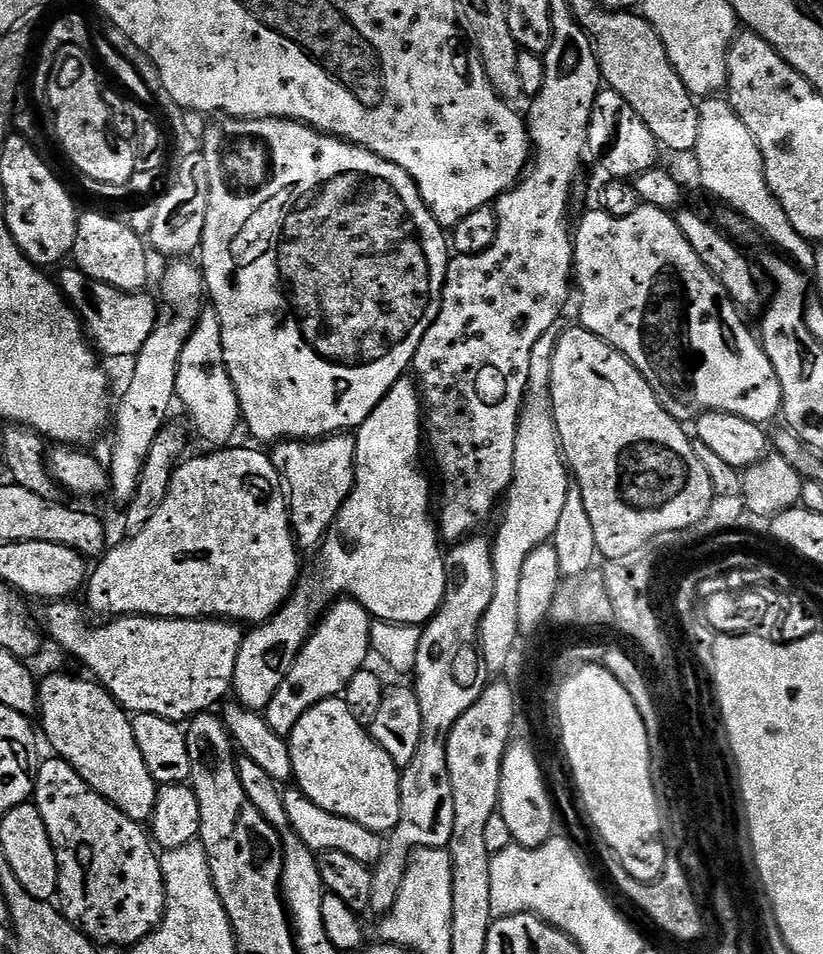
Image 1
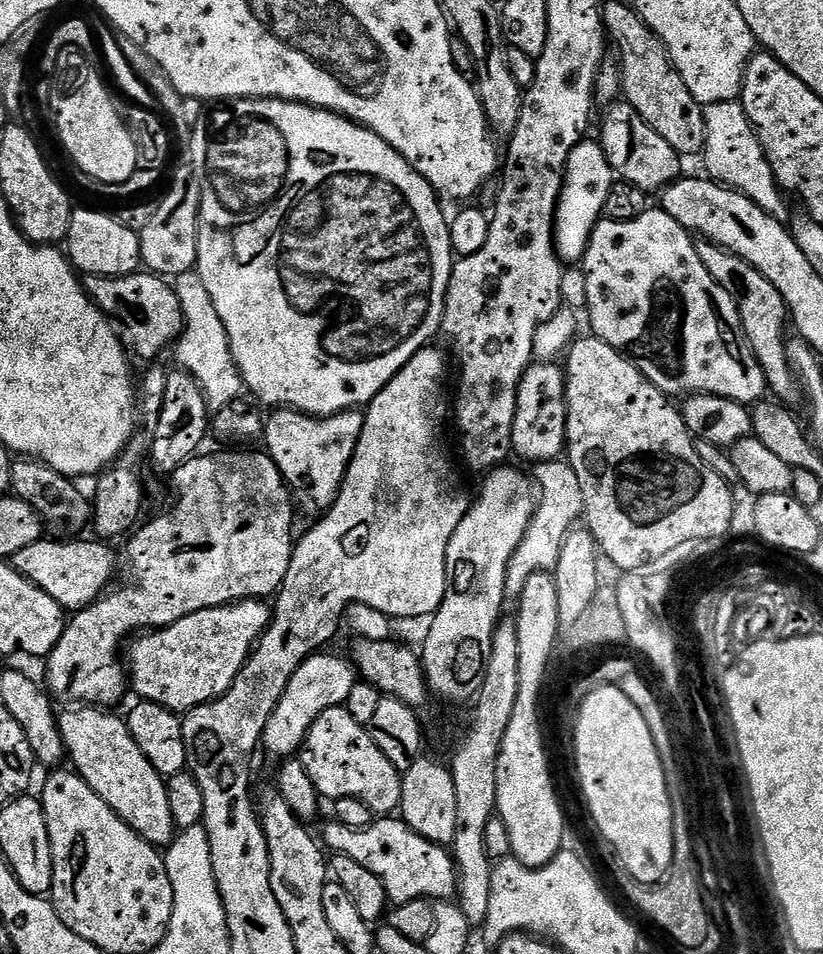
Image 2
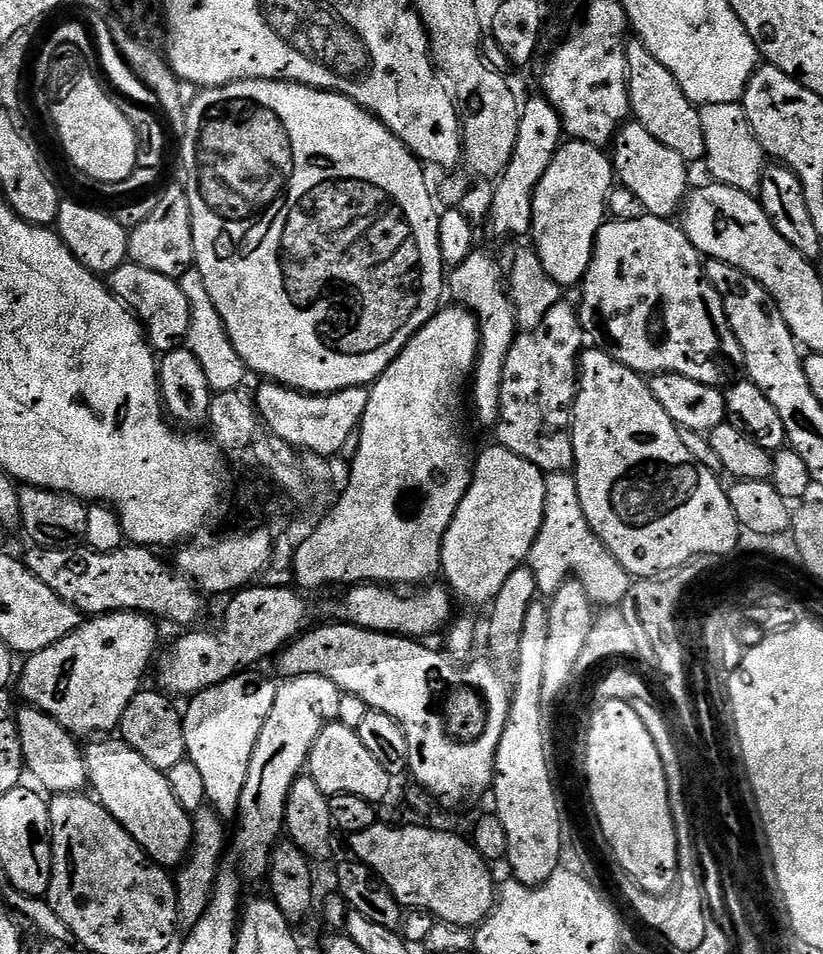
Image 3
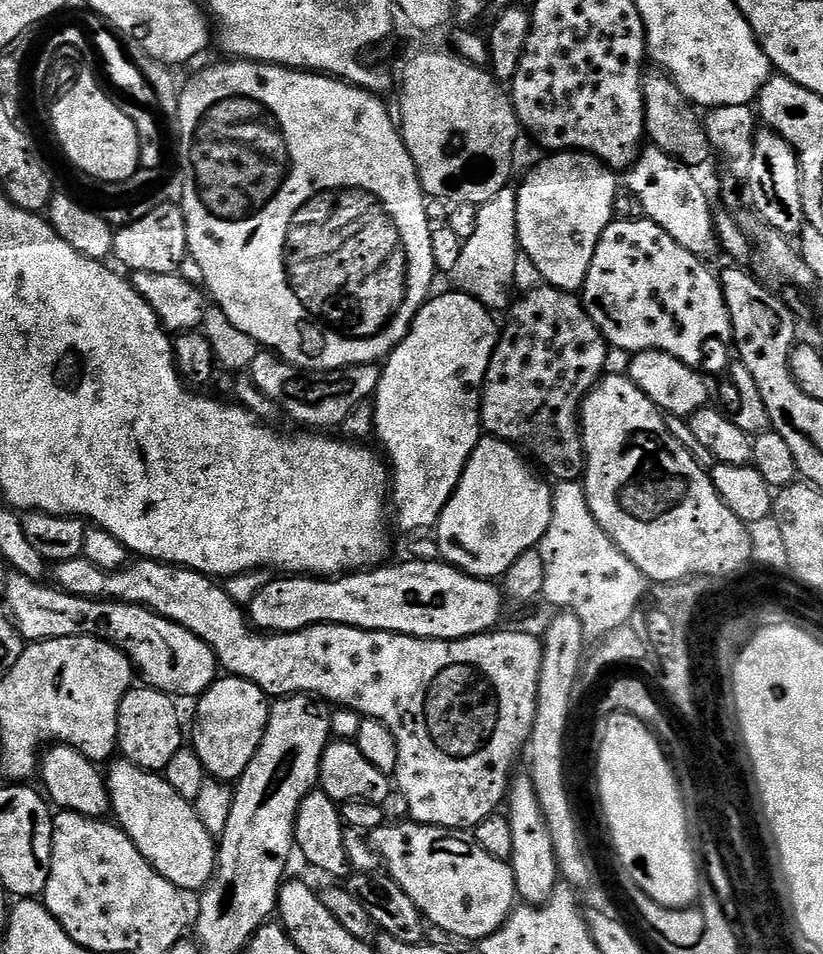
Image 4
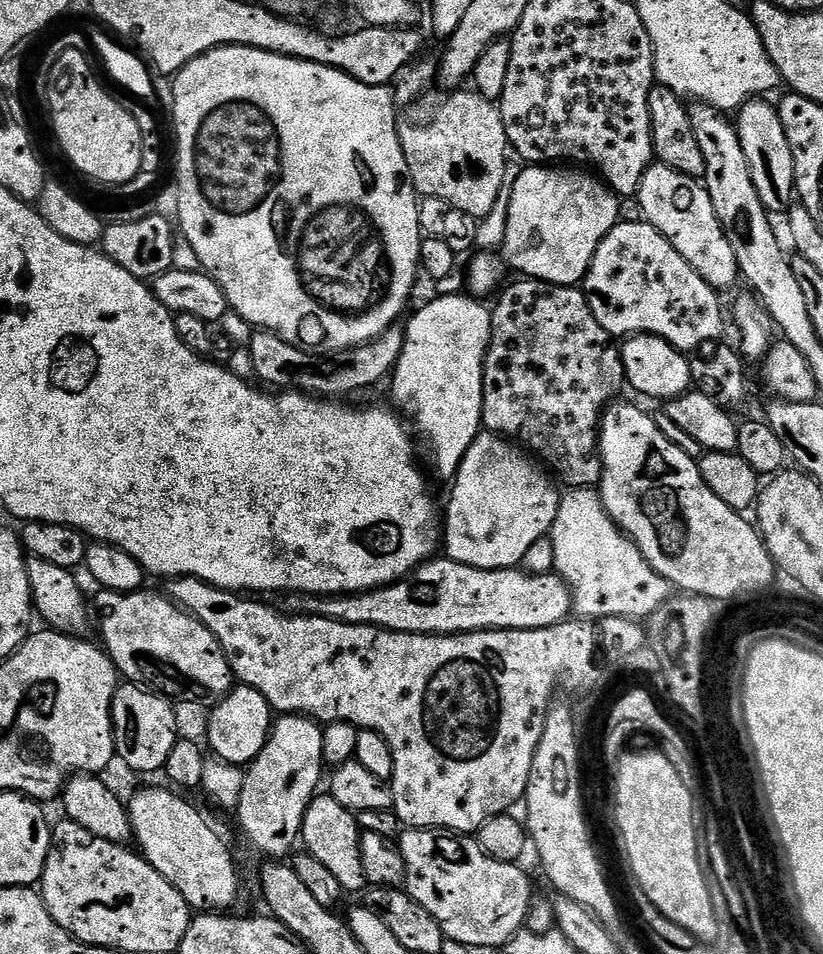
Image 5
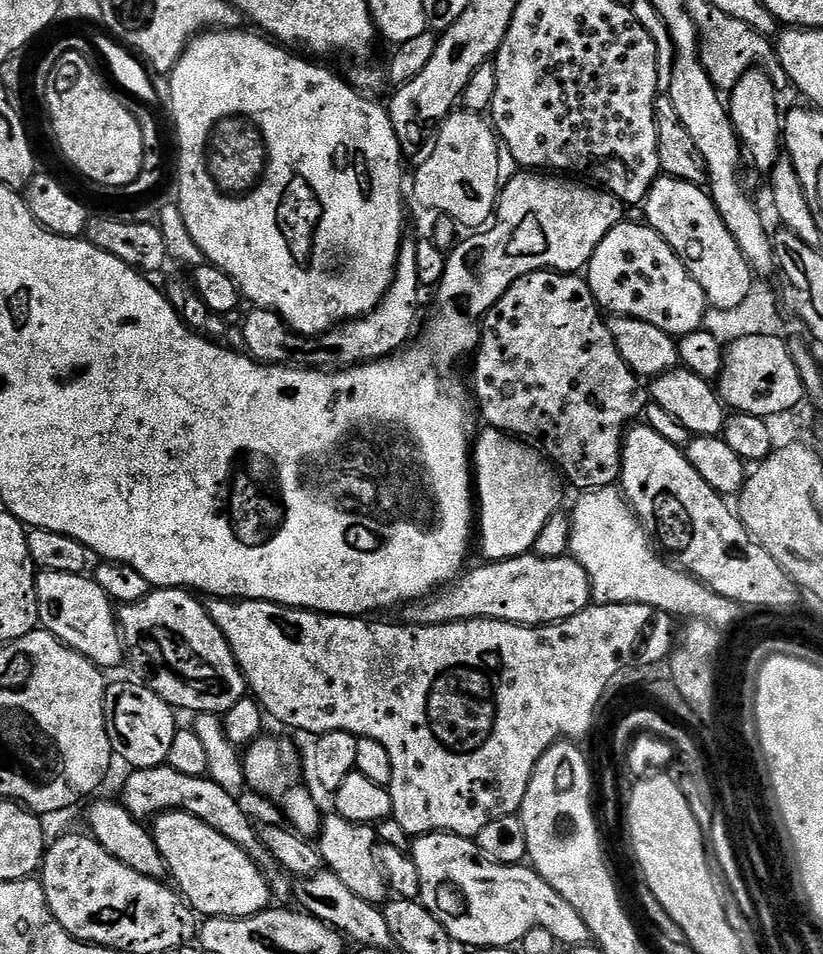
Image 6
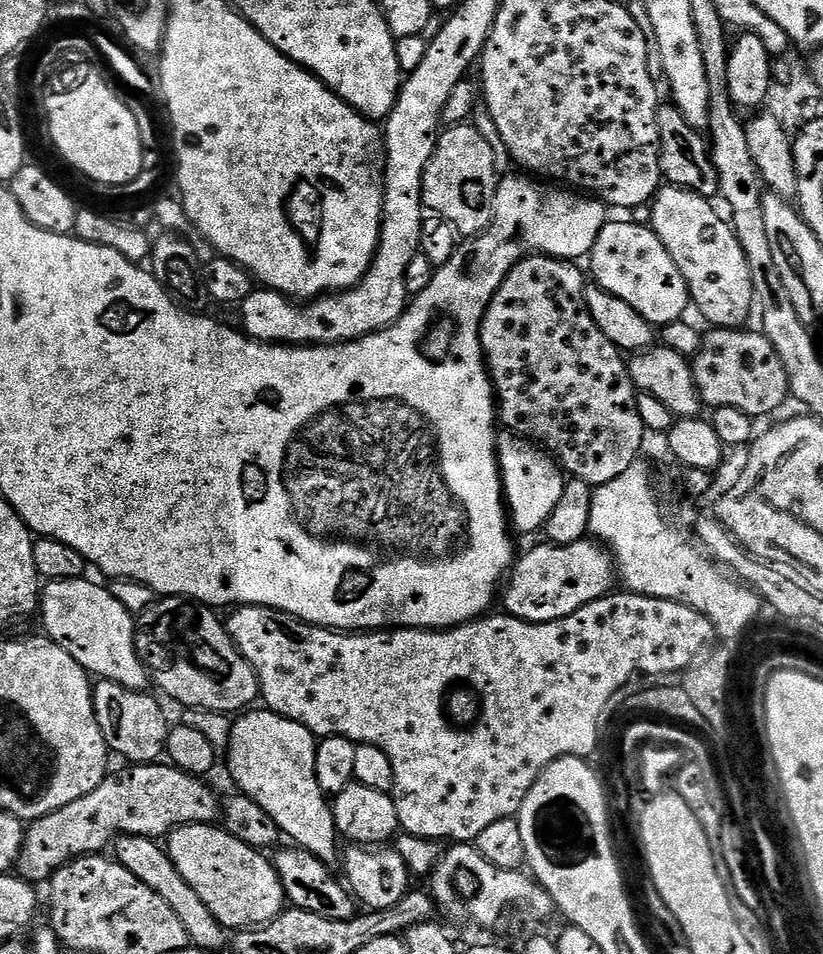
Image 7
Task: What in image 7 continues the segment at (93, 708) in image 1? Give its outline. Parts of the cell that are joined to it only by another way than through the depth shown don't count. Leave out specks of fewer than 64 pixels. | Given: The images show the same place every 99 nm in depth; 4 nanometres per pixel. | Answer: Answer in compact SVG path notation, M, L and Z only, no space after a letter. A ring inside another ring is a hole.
M187 824L167 837L166 851L178 874L190 882L194 894L225 929L256 929L271 923L286 908L286 897L276 865L263 851L234 838L223 827Z

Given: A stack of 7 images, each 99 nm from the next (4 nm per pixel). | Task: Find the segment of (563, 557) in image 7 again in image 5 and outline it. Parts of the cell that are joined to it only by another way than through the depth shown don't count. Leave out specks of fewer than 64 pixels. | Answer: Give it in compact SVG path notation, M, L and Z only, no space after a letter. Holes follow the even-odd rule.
M447 558L429 559L403 580L371 592L343 596L288 594L283 607L292 614L324 616L343 624L370 624L385 632L454 636L485 630L538 630L561 624L573 611L572 592L562 577L515 568L475 568Z

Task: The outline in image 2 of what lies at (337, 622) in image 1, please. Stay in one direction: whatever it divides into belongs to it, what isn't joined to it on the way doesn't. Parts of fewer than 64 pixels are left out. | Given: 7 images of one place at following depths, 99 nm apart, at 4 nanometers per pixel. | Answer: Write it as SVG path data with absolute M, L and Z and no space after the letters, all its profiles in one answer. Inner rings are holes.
M320 650L308 656L294 670L282 698L274 706L270 718L266 722L262 748L265 748L276 762L283 762L295 757L304 747L304 739L308 737L310 726L318 722L326 710L347 705L350 690L358 683L358 673L349 657L335 656L332 650Z

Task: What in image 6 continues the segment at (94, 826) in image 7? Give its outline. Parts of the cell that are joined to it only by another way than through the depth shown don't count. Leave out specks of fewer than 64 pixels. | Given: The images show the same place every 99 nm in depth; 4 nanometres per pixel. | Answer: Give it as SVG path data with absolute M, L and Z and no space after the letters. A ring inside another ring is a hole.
M161 766L159 768L137 768L127 773L124 780L124 797L122 803L131 816L141 822L151 821L161 812L185 812L218 830L222 838L230 838L234 846L238 846L243 852L257 864L268 877L269 881L276 882L282 876L281 869L276 860L266 850L266 846L260 841L260 833L257 825L252 825L250 817L244 813L244 808L237 797L231 796L218 782L209 780L207 776L191 776L190 774L178 774L178 770Z

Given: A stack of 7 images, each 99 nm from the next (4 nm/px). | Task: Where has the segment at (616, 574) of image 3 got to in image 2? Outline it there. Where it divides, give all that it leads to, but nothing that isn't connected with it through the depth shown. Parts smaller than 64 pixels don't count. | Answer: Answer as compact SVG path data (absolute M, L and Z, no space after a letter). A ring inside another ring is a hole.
M563 459L546 460L535 465L534 484L538 489L538 503L532 521L516 547L514 558L510 558L506 570L504 595L509 601L517 601L526 578L535 572L555 569L562 542L574 525L583 517L584 503L582 490L578 486L578 474L574 474L571 464Z

